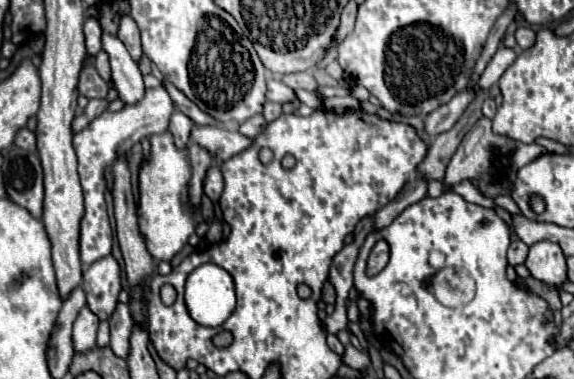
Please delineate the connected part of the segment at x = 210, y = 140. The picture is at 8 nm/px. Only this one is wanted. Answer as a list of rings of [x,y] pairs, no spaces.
[[[196,125],[196,129],[192,129],[192,141],[206,147],[214,155],[216,163],[222,163],[252,145],[250,137],[214,125],[206,125],[206,127]]]

